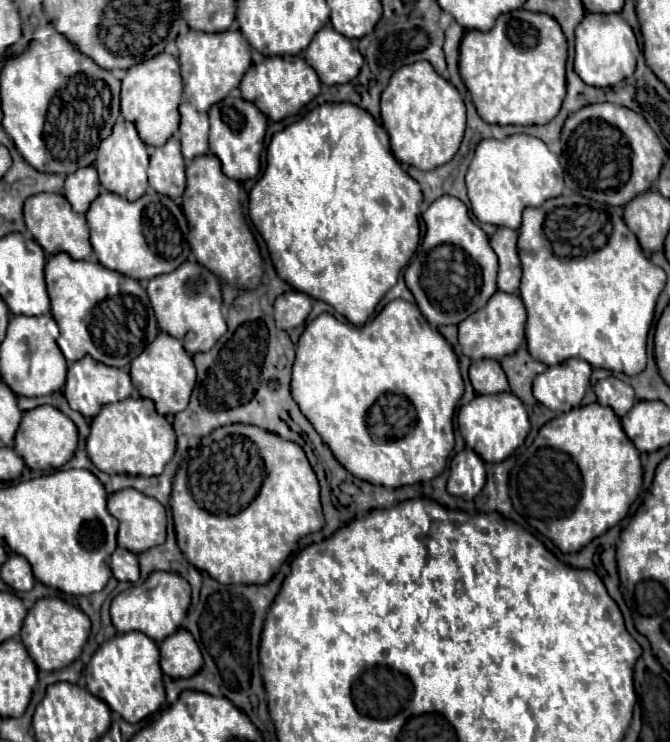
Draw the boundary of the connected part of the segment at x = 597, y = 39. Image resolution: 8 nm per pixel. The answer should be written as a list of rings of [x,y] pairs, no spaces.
[[[588,13],[582,19],[582,25],[576,29],[574,71],[586,85],[592,87],[608,87],[620,83],[636,69],[636,55],[632,45],[636,45],[636,35],[620,13]]]

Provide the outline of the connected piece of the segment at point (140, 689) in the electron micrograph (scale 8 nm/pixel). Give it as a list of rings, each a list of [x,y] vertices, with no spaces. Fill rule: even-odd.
[[[138,631],[116,635],[114,639],[100,645],[84,669],[84,679],[88,691],[94,697],[106,701],[108,707],[122,715],[122,719],[128,723],[138,723],[158,711],[166,697],[158,645]]]

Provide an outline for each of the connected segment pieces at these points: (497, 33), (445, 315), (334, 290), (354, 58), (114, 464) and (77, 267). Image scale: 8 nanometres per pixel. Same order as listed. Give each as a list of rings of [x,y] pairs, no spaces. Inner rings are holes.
[[[518,9],[500,15],[496,25],[488,31],[466,31],[460,43],[460,75],[468,87],[478,115],[490,125],[544,125],[552,121],[566,95],[566,55],[568,45],[560,25],[544,13],[530,13]]]
[[[452,195],[438,197],[426,209],[424,223],[426,235],[420,255],[410,261],[404,279],[430,325],[458,325],[482,309],[498,291],[498,257],[490,247],[488,235],[470,219],[468,207]]]
[[[324,103],[324,105],[318,105],[314,111],[310,111],[306,117],[302,117],[300,121],[292,123],[290,127],[286,127],[284,131],[280,131],[272,137],[272,141],[268,145],[268,153],[266,153],[264,175],[260,177],[260,181],[250,191],[248,215],[250,215],[250,219],[256,227],[256,231],[266,241],[272,263],[274,263],[276,273],[278,273],[280,279],[290,283],[294,289],[332,305],[352,325],[364,325],[372,317],[378,301],[386,295],[386,291],[390,287],[396,285],[400,269],[410,261],[410,257],[414,255],[414,251],[420,243],[420,203],[422,203],[420,185],[392,157],[390,139],[388,139],[388,133],[384,131],[384,127],[368,111],[364,111],[358,105],[352,105],[352,103]]]
[[[324,27],[314,35],[304,59],[318,73],[324,85],[348,83],[364,65],[364,59],[352,41],[332,27]]]
[[[128,397],[118,403],[106,405],[98,417],[92,419],[92,431],[86,441],[86,451],[92,463],[104,473],[128,475],[160,475],[166,463],[174,457],[176,435],[172,425],[156,413],[150,399]]]
[[[58,253],[46,263],[46,287],[52,301],[52,317],[60,327],[58,345],[68,361],[78,361],[84,355],[90,355],[94,361],[100,361],[110,367],[128,367],[138,353],[142,353],[158,335],[158,325],[154,311],[150,307],[148,295],[142,285],[122,273],[110,271],[94,261],[74,261],[66,253]]]

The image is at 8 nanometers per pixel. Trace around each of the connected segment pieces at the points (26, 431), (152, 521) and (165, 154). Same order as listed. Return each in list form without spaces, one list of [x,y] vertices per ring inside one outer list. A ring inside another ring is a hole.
[[[44,405],[44,407],[24,413],[18,433],[16,433],[14,449],[32,471],[52,473],[70,461],[70,457],[76,451],[76,445],[78,445],[76,425],[64,413],[58,413],[58,409],[50,409],[50,405]]]
[[[122,489],[108,497],[108,509],[120,521],[120,529],[118,529],[120,547],[130,549],[132,553],[142,553],[166,541],[166,509],[152,497],[146,497],[136,489]]]
[[[170,137],[166,145],[152,151],[148,181],[156,193],[162,193],[170,199],[182,197],[186,189],[184,171],[184,157],[180,153],[180,141],[176,137]]]

